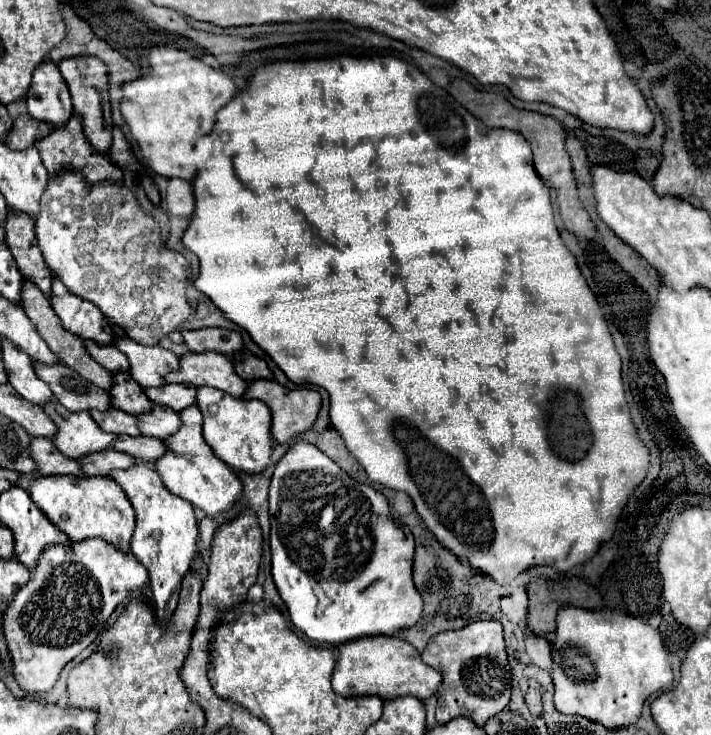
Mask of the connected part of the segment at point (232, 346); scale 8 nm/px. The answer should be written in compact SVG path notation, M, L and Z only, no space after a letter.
M199 328L199 330L183 330L185 344L193 352L221 352L221 354L233 354L241 350L241 334L235 330L225 328Z

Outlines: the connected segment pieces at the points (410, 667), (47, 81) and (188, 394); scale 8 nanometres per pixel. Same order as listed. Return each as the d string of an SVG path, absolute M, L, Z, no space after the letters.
M363 638L351 646L337 646L339 658L333 670L333 690L341 696L375 694L381 700L397 696L415 696L425 700L433 696L441 684L441 674L421 660L421 654L403 638Z
M51 61L42 62L34 71L25 102L33 118L49 122L51 126L63 126L73 114L67 84Z
M163 384L155 388L143 388L147 398L151 402L163 404L173 408L175 412L181 412L183 408L195 404L195 386L183 386L183 384Z

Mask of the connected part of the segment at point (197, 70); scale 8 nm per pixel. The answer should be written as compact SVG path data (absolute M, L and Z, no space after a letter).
M167 46L151 50L151 66L151 72L121 86L125 94L121 104L123 118L139 142L139 150L151 170L165 178L191 182L199 169L193 148L213 130L219 110L235 98L237 86L227 74L213 70L187 52Z

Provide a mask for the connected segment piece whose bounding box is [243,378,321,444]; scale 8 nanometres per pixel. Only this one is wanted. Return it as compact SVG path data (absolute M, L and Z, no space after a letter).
M255 380L247 384L247 394L243 394L243 398L247 400L261 400L269 406L273 422L271 422L271 434L275 438L275 442L285 444L291 438L299 436L301 432L309 430L311 424L317 420L319 414L319 406L321 406L321 396L315 390L307 390L307 388L299 388L299 390L287 390L281 384L277 384L275 380Z

